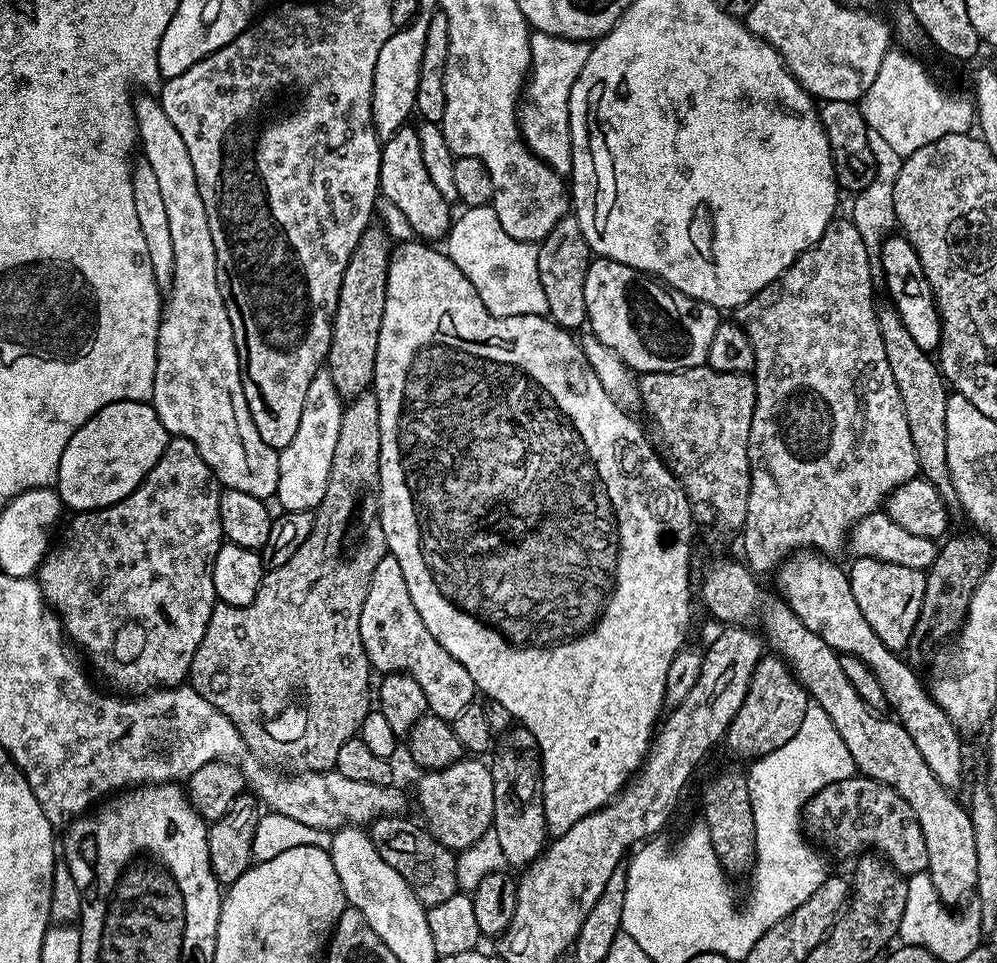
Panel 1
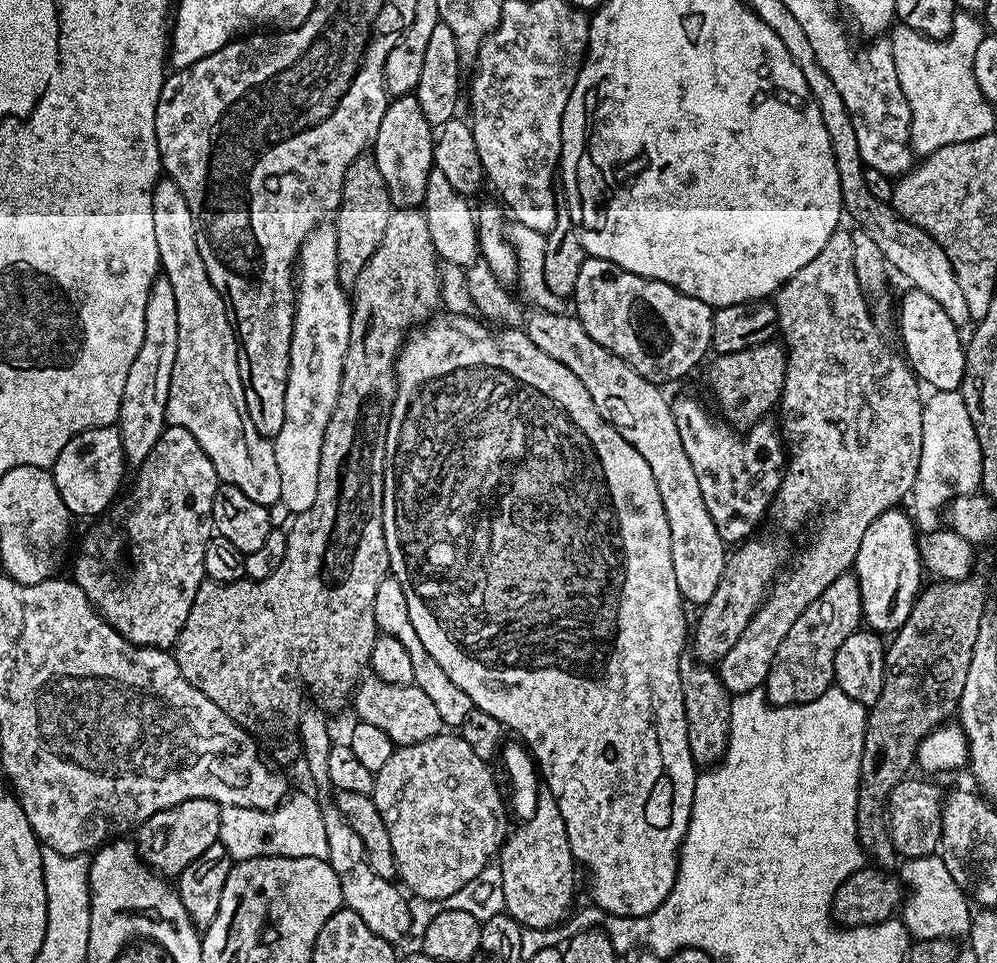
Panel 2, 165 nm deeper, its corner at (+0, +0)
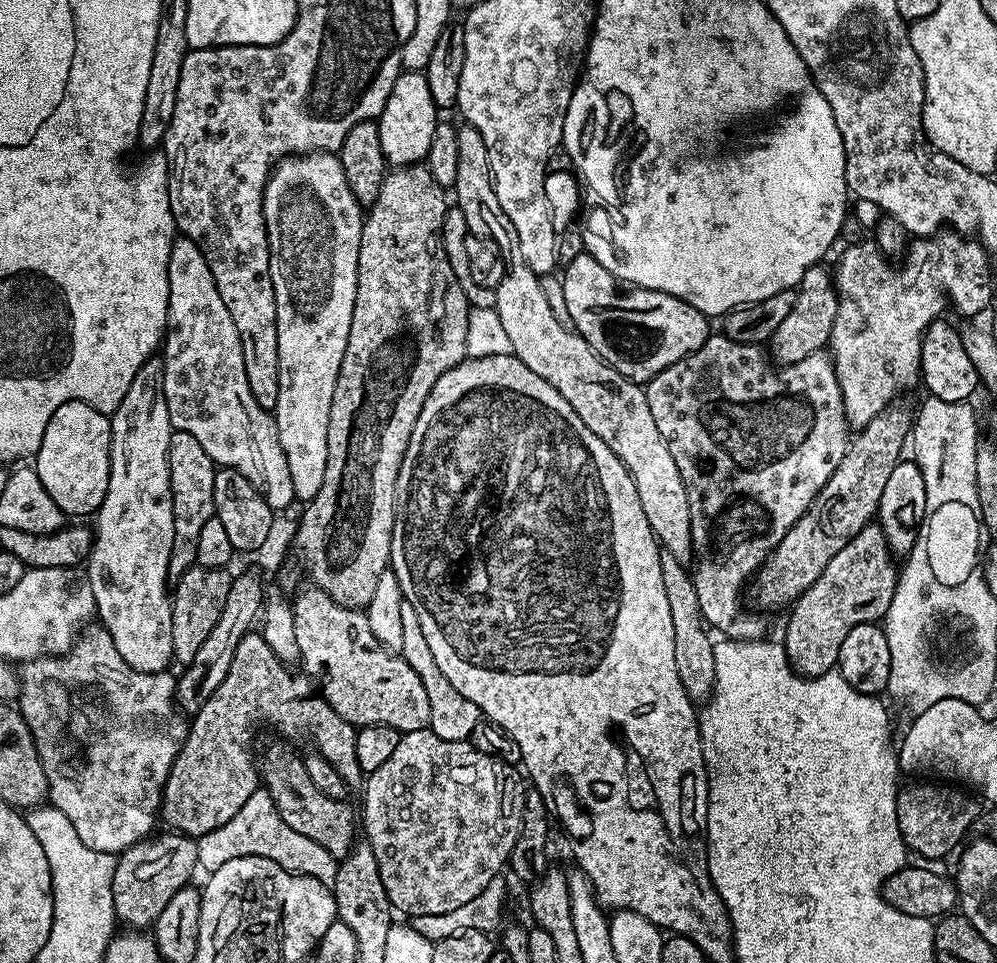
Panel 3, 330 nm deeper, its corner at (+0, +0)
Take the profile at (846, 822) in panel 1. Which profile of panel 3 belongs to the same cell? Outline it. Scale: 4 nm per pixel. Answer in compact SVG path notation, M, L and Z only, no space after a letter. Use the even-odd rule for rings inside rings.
M940 782L912 784L909 788L901 787L896 797L898 826L904 839L904 846L909 853L925 856L925 861L936 862L943 856L955 853L961 847L964 835L969 835L972 823L980 815L981 805L976 805L964 792L956 788L943 788Z

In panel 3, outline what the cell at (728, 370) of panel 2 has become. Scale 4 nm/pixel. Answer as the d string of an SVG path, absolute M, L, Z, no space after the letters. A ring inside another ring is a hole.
M823 263L810 266L806 274L802 274L795 289L794 310L774 330L770 341L770 356L777 365L783 366L802 362L802 358L810 358L810 354L821 351L827 345L830 334L834 330L834 318L838 318L840 299L836 293L834 276L824 269Z

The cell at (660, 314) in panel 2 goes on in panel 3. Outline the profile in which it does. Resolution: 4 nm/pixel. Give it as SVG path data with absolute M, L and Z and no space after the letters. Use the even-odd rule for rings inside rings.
M582 254L562 272L572 328L606 363L627 380L643 386L666 366L694 354L710 335L709 317L665 292L633 287L619 292L616 277L593 256Z

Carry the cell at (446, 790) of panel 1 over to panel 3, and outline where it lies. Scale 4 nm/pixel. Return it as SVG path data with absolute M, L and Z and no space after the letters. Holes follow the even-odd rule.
M427 727L422 730L405 732L400 737L394 755L378 770L367 773L366 779L362 784L362 793L364 792L364 816L362 812L362 832L368 835L367 847L374 854L378 862L378 874L382 874L382 886L386 886L386 894L390 898L393 909L397 913L405 912L408 918L417 916L440 916L450 914L460 906L473 901L478 894L485 890L490 880L495 876L501 875L505 871L510 854L514 850L514 842L520 833L520 823L524 813L524 797L526 795L526 784L522 779L521 773L511 764L504 760L494 758L490 754L482 754L468 740L447 740L438 738L432 729Z

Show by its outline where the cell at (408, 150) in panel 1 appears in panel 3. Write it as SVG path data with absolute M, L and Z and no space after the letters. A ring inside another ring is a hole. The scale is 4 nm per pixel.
M401 71L378 118L385 161L392 166L416 166L427 161L430 141L434 139L434 130L438 123L436 115L438 109L430 94L427 75L424 72Z

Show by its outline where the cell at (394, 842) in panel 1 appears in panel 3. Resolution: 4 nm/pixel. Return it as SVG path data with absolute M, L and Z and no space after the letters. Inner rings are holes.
M272 744L264 752L262 760L262 780L265 780L266 791L274 802L282 822L290 826L290 830L298 830L298 834L306 834L310 842L318 842L322 850L326 850L337 862L345 860L353 851L358 836L358 816L352 813L348 800L326 798L310 782L310 774L306 774L303 759L295 756L284 744Z

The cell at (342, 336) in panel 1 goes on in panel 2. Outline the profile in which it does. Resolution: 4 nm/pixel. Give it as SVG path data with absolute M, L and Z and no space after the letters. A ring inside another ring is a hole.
M365 154L358 157L346 172L344 202L338 213L340 221L335 221L334 224L338 246L338 276L341 284L355 285L362 270L384 240L393 211L394 205L382 178L382 170L378 170L375 155Z

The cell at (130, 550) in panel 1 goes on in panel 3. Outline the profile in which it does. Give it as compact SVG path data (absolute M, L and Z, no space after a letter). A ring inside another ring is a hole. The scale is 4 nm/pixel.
M173 431L170 438L168 465L172 475L172 490L176 505L176 533L168 574L169 577L178 578L196 564L196 551L202 534L202 526L206 526L206 522L210 522L210 518L216 515L214 478L218 468L212 463L206 450L202 450L202 445L198 442L198 438L194 438L194 434L177 431Z

